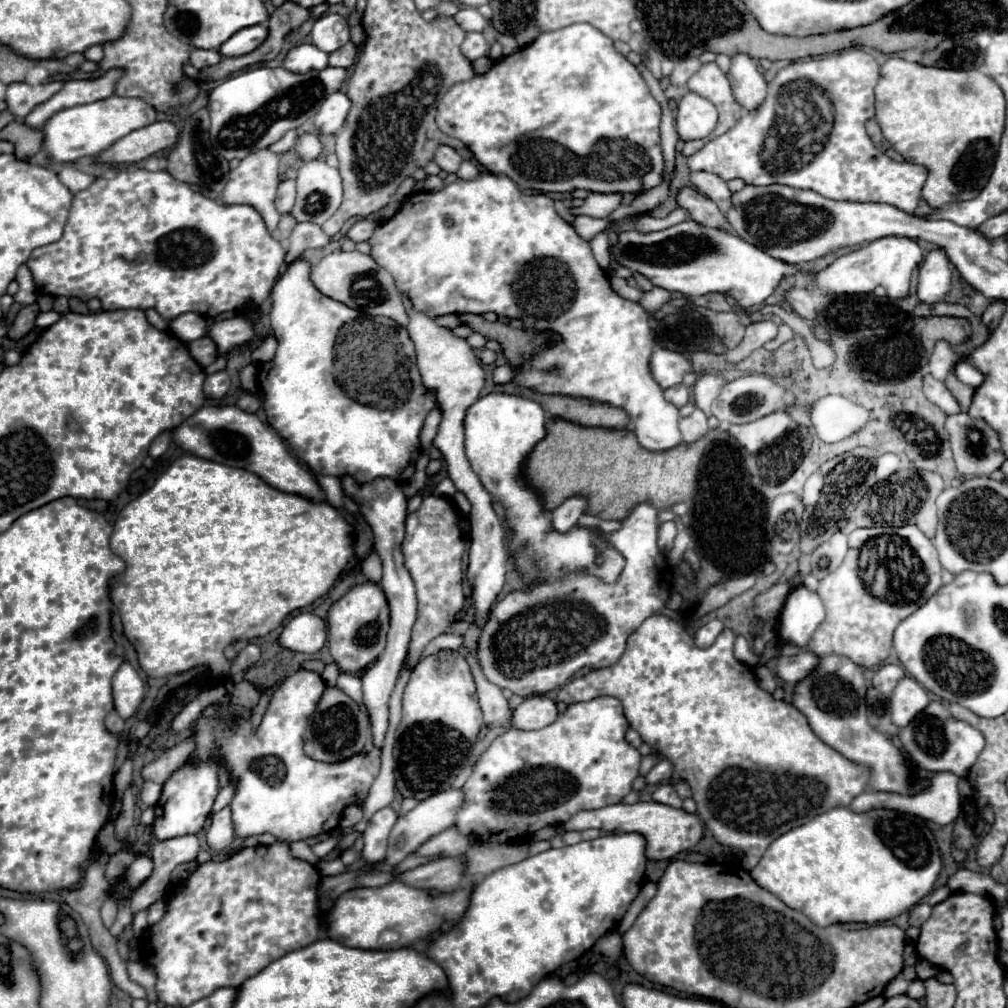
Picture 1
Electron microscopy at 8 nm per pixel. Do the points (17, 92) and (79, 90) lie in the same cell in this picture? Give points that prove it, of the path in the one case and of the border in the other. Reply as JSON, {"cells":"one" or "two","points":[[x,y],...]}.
{"cells":"two","points":[[24,120],[38,105],[45,103],[58,93],[64,86],[65,79]]}

